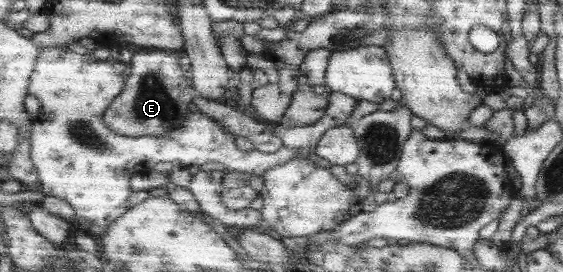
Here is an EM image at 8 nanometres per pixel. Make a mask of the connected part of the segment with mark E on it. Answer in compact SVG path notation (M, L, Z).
M144 50L132 58L133 73L129 76L122 94L107 110L105 122L112 130L134 138L166 135L182 128L190 113L190 102L196 96L191 89L192 82L180 66L180 57L172 51Z

